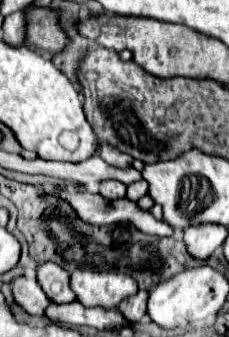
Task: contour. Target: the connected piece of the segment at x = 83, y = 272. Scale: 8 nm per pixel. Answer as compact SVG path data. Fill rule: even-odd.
M79 267L70 274L70 288L82 306L102 306L106 310L118 308L118 304L138 292L136 280L124 272L95 271Z

